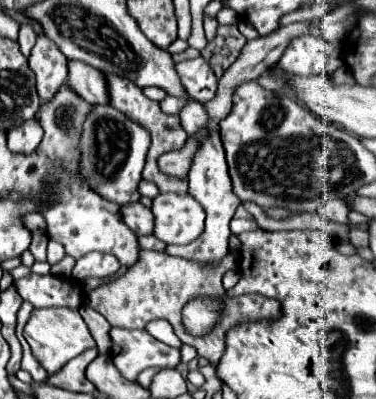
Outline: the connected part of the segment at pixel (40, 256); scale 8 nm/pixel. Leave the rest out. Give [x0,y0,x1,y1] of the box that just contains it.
[31,233,47,261]

